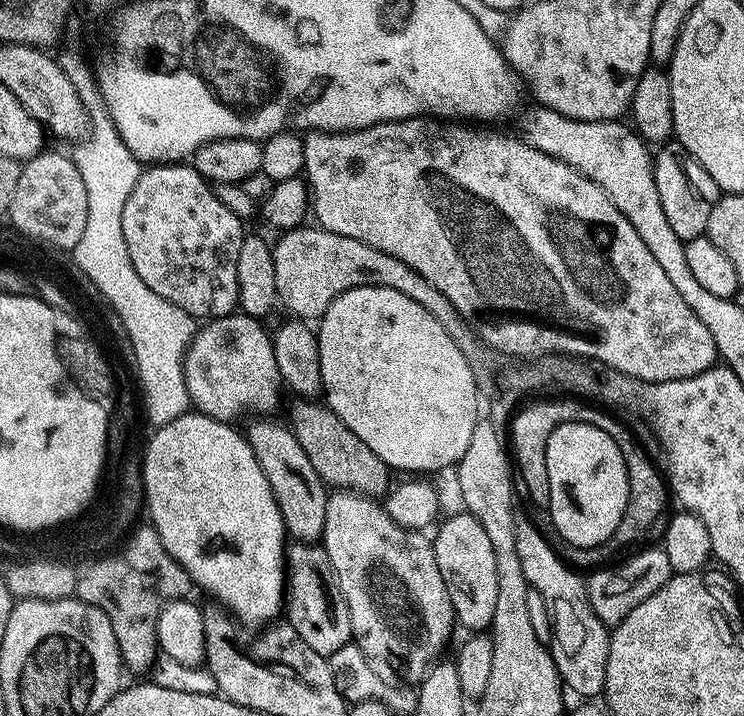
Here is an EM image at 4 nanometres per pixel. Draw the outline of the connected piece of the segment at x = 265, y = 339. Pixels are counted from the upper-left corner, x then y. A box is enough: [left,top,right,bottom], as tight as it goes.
[182,314,282,421]

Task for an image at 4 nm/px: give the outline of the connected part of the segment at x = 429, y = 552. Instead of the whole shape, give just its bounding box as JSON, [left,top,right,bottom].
[322,490,454,682]

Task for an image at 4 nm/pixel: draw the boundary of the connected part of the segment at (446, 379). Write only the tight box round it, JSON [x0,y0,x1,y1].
[318,284,480,474]

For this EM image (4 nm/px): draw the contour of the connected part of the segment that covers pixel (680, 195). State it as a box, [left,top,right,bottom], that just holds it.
[654,142,722,242]

